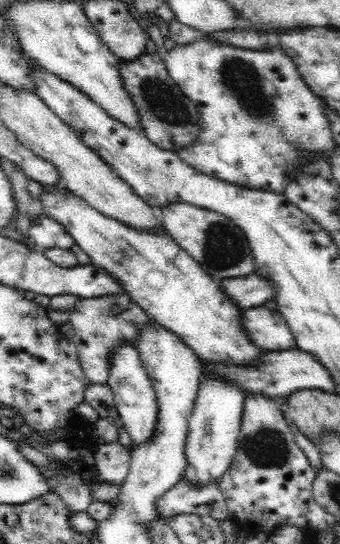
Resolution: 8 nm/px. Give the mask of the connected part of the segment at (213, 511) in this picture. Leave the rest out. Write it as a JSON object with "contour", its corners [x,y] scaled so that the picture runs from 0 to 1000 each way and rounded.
{"contour":[[[532,882],[459,919],[471,949],[488,956],[521,945],[576,945],[638,956],[688,956],[641,886],[615,882],[609,890],[576,890]]]}

